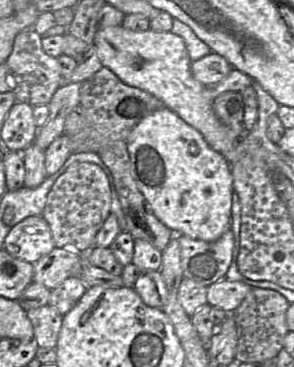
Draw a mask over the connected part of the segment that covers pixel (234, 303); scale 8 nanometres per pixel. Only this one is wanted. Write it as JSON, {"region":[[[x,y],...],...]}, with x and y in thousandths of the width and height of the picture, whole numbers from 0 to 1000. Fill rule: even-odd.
{"region":[[[745,763],[704,782],[704,826],[786,856],[850,796],[854,779],[827,768]]]}

